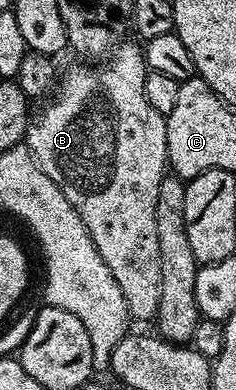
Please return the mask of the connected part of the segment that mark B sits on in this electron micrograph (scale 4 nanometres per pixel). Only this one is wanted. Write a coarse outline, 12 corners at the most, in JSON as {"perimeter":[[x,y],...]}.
{"perimeter":[[140,44],[77,63],[24,144],[152,322],[166,114]]}

